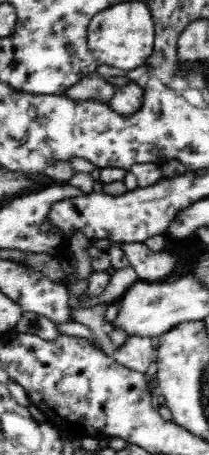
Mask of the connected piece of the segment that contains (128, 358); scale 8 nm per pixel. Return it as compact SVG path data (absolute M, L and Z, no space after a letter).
M129 336L123 346L115 348L114 359L123 366L145 374L156 362L155 340L145 336Z

